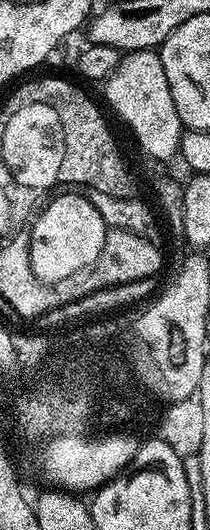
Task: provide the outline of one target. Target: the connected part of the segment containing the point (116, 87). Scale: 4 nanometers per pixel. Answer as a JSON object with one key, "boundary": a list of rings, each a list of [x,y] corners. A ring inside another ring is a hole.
{"boundary":[[[156,49],[123,54],[102,88],[108,100],[107,108],[112,108],[124,120],[137,147],[146,156],[156,161],[168,161],[179,154],[182,126],[178,107],[174,107],[174,95],[170,95],[170,83],[166,80],[166,67],[162,67],[162,59]]]}

